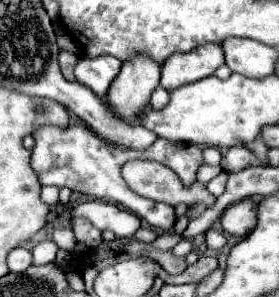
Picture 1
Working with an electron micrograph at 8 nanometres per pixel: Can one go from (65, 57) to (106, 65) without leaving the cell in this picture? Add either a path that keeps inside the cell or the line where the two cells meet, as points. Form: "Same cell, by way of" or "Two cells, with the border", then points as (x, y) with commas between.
Two cells, with the border (75, 81), (74, 68), (76, 67), (76, 64), (78, 63), (80, 56)

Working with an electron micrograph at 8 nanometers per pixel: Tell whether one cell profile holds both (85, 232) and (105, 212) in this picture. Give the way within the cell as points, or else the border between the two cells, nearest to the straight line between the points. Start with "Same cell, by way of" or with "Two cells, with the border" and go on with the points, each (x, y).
Two cells, with the border (72, 220), (74, 218), (83, 218), (89, 220), (90, 224), (93, 224), (96, 228), (98, 228), (98, 230), (102, 231)

